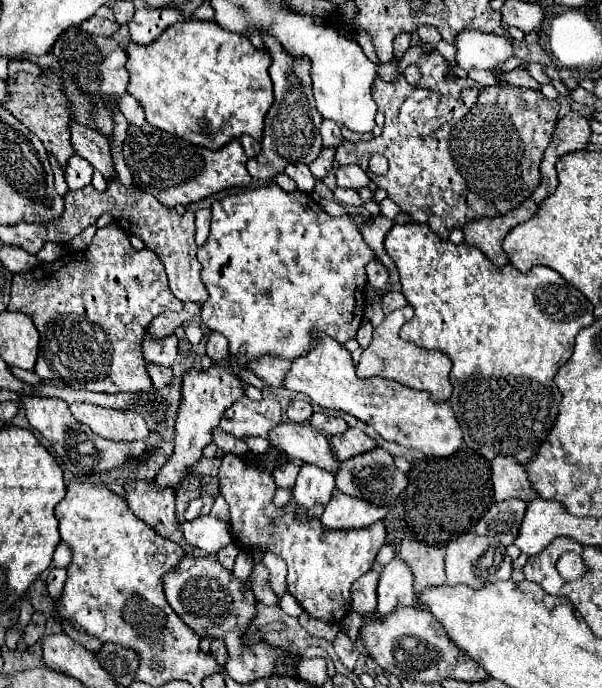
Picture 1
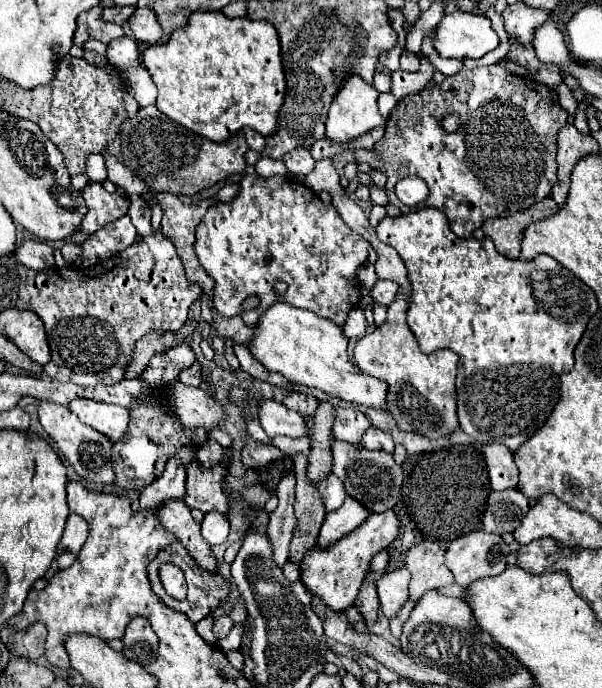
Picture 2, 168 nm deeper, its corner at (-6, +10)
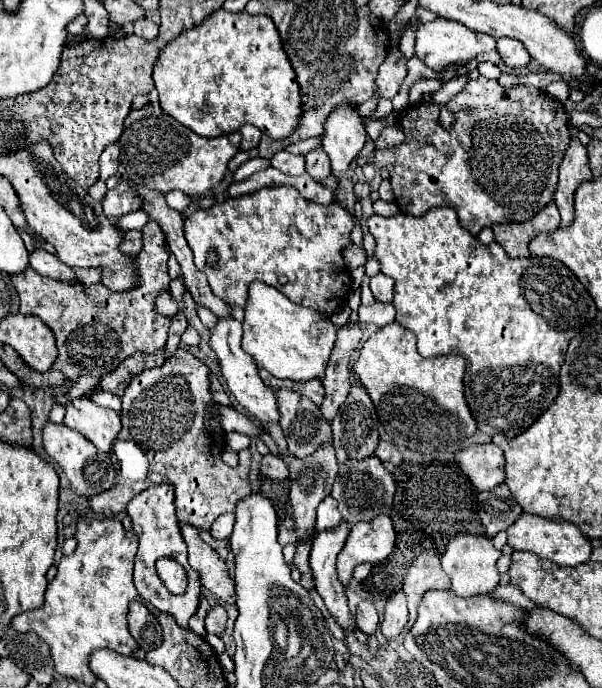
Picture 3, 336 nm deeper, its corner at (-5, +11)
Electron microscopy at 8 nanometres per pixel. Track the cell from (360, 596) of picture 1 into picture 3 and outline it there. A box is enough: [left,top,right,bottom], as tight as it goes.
[356,601,380,635]

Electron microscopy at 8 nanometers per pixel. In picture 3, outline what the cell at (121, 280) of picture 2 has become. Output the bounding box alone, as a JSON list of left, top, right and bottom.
[12,221,172,381]

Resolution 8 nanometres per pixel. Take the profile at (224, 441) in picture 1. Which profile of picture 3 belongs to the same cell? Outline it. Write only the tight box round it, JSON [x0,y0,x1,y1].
[260,455,288,481]

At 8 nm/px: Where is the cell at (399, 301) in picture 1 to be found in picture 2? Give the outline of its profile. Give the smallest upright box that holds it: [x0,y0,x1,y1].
[371,280,399,306]

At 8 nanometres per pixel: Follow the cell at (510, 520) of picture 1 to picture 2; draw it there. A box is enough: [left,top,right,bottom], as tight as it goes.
[483,488,533,534]

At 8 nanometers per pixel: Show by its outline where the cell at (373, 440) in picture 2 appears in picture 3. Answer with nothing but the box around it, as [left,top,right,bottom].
[376,441,402,467]

